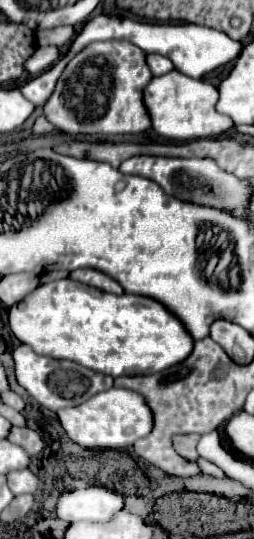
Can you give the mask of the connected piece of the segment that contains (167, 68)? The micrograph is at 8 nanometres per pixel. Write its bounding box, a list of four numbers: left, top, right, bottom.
[148,55,174,77]

